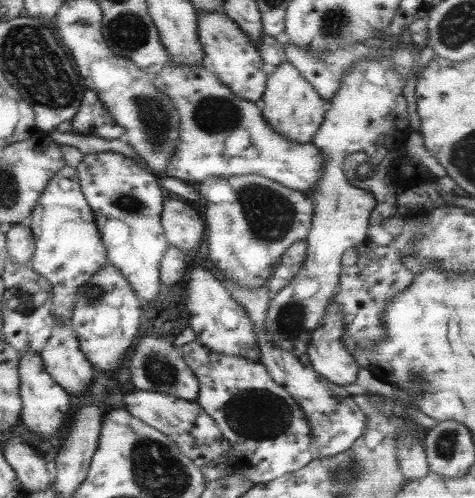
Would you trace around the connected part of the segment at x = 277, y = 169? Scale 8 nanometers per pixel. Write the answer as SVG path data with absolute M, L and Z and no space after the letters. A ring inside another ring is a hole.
M168 58L164 66L153 74L152 83L154 87L167 96L173 103L178 113L178 125L180 127L179 141L175 151L172 152L171 158L165 165L163 175L173 177L182 181L192 181L198 184L207 180L207 178L227 179L238 176L254 174L275 181L283 187L307 194L311 188L319 182L319 171L321 170L321 152L317 147L309 142L291 142L285 135L273 131L269 124L262 118L260 109L231 93L228 87L225 87L217 76L205 66L205 62L199 62L199 65L185 65L177 63ZM243 129L249 133L249 139L255 143L257 151L263 155L257 155L253 159L235 159L229 161L231 157L225 155L223 141L231 135L231 131Z

